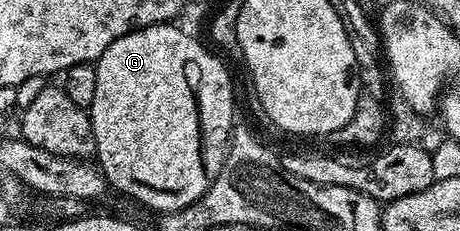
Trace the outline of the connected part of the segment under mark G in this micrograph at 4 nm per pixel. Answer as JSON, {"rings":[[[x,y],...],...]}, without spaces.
{"rings":[[[163,23],[160,25],[149,25],[143,29],[131,29],[120,39],[116,39],[100,55],[94,70],[96,71],[96,96],[92,99],[90,108],[90,122],[94,132],[94,151],[97,164],[102,173],[106,176],[111,190],[119,189],[122,193],[127,193],[134,201],[139,201],[142,205],[147,205],[150,209],[155,209],[155,214],[175,213],[192,203],[196,203],[208,191],[212,180],[211,170],[206,170],[206,161],[221,163],[226,160],[226,152],[230,149],[230,139],[236,128],[234,122],[234,85],[230,82],[230,73],[222,66],[222,61],[218,57],[213,57],[200,42],[194,37],[189,37],[182,29],[177,29],[177,24]]]}

